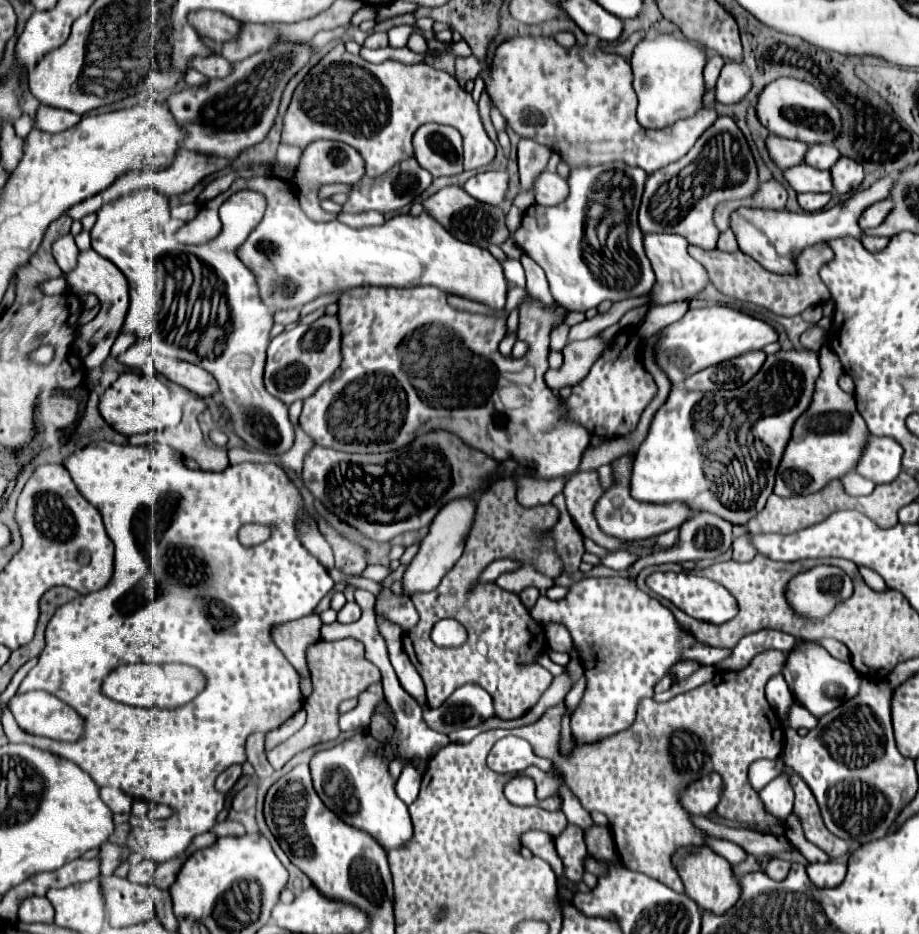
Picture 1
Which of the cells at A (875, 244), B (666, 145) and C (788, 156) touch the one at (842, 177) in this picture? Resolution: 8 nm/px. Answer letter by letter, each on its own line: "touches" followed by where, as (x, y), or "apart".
A: apart
B: apart
C: apart

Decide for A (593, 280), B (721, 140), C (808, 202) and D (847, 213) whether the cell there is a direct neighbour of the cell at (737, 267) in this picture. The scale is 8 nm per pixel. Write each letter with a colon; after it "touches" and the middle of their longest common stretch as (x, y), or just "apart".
A: apart
B: touches (701, 247)
C: apart
D: touches (795, 260)

